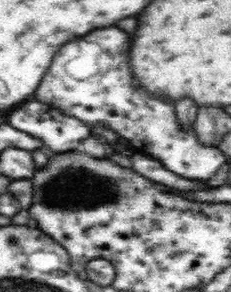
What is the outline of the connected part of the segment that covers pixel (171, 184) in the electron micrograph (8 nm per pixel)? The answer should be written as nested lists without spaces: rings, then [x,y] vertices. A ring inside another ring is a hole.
[[[134,153],[130,159],[132,159],[132,167],[136,171],[140,171],[140,175],[152,179],[153,182],[164,184],[169,189],[179,189],[179,191],[209,189],[200,180],[186,179],[180,175],[175,175],[172,171],[166,170],[161,161],[144,153]]]

